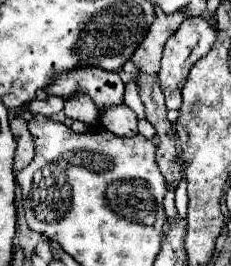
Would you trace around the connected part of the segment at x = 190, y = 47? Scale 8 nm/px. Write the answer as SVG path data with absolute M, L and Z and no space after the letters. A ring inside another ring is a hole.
M187 19L175 37L171 37L165 45L165 51L163 51L163 57L161 57L161 71L159 71L159 85L161 85L161 91L167 99L167 107L169 109L181 109L181 89L187 81L187 75L189 75L189 69L195 65L195 61L199 61L203 55L207 55L207 51L211 49L211 45L215 43L215 25L211 25L207 19Z

